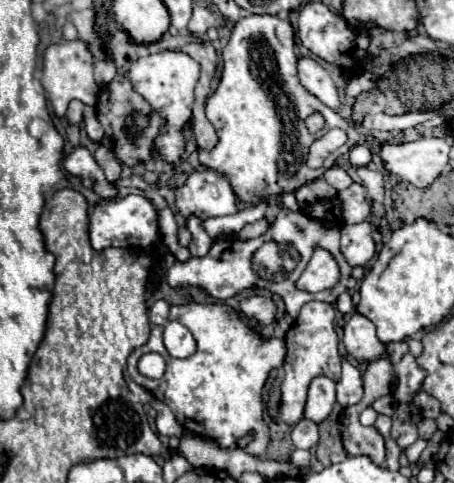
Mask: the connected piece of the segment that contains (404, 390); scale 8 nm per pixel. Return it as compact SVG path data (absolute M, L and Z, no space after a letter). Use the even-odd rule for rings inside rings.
M406 353L400 363L394 365L394 373L396 373L396 387L392 391L394 399L398 403L412 403L416 393L422 391L422 383L428 377L428 371L424 371L416 359Z

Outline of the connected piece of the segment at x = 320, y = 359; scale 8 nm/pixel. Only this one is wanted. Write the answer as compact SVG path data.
M310 301L302 307L292 329L286 333L286 359L284 359L284 381L282 381L282 403L280 419L286 425L296 425L304 417L306 391L316 375L325 375L335 382L340 379L342 359L338 353L338 337L334 331L334 307L320 301Z

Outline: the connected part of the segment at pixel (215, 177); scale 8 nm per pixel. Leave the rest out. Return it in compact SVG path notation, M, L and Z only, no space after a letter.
M194 171L188 175L186 183L176 189L178 213L198 219L210 219L216 215L238 213L238 197L232 191L228 179L218 171Z

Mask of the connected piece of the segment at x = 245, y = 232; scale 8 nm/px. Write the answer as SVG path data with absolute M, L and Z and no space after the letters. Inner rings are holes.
M264 219L252 223L252 225L246 225L240 233L238 233L238 239L240 241L248 241L248 239L254 239L254 237L260 237L264 231L268 229L268 223Z

